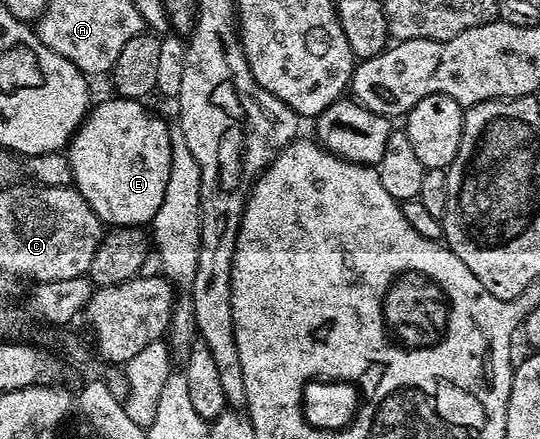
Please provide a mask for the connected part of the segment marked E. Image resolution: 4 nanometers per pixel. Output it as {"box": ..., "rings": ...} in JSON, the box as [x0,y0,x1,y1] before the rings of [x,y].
{"box":[67,97,171,228],"rings":[[[112,97],[113,99],[105,99],[101,104],[94,106],[86,115],[85,119],[77,128],[73,138],[69,141],[67,148],[67,158],[71,165],[71,173],[73,174],[72,186],[77,188],[83,198],[87,201],[87,205],[91,205],[91,209],[101,218],[102,224],[111,224],[114,228],[136,227],[144,228],[146,225],[152,224],[155,213],[159,213],[159,205],[163,205],[163,193],[167,193],[167,176],[171,173],[171,137],[169,136],[170,124],[164,123],[157,115],[152,115],[145,108],[144,102],[136,99],[123,99],[120,97]]]}

